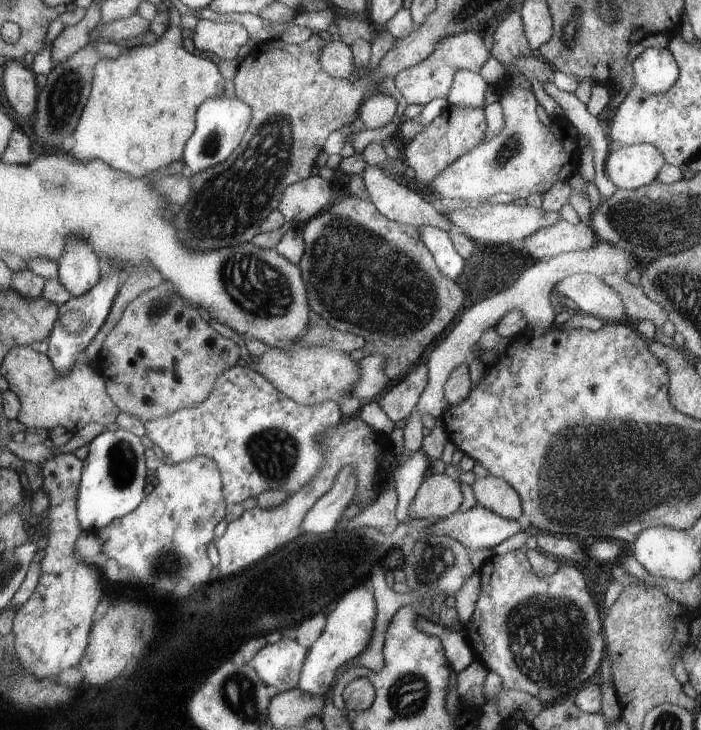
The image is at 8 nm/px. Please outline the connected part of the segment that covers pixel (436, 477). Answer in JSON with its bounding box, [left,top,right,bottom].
[409,474,461,518]

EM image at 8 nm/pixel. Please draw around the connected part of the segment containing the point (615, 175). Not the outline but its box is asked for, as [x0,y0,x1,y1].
[605,144,663,190]

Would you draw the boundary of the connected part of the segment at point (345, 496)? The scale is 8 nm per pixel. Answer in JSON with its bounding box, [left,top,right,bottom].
[301,466,357,534]

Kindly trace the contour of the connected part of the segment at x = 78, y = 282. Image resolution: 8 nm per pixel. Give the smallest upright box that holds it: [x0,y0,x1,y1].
[57,238,101,298]

